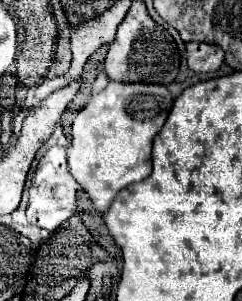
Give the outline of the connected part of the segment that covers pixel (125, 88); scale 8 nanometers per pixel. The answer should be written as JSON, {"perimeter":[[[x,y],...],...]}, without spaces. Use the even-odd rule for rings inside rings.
{"perimeter":[[[109,81],[101,93],[89,99],[89,103],[75,115],[71,133],[73,141],[69,147],[69,169],[79,183],[77,210],[92,209],[93,201],[93,207],[99,213],[107,213],[115,195],[123,187],[151,175],[153,139],[167,121],[173,101],[171,91],[163,85],[123,81]],[[131,115],[153,117],[139,121]]]}

